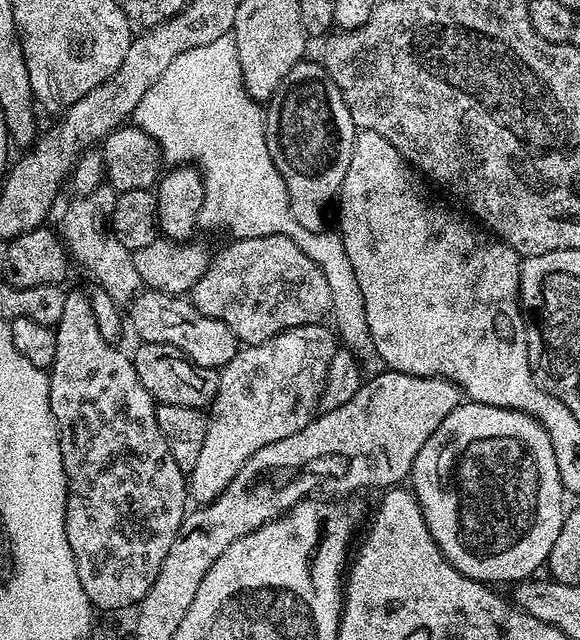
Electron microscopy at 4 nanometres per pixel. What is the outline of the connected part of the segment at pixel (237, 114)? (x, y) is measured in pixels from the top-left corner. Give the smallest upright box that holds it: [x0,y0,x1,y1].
[132,34,385,374]

